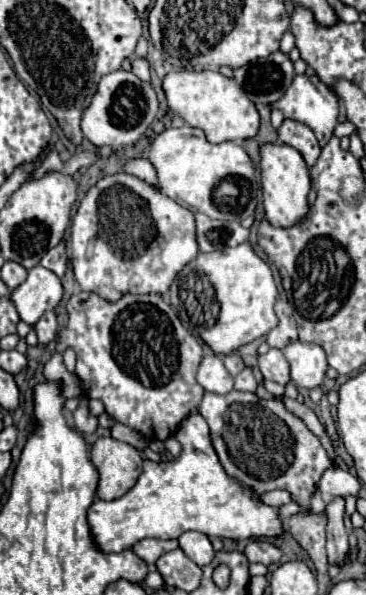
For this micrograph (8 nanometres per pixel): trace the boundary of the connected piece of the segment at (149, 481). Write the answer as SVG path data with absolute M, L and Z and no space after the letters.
M191 414L181 422L177 430L177 440L181 442L179 458L167 462L143 460L143 472L139 480L125 496L111 502L95 500L93 506L89 508L87 520L93 538L103 552L121 552L125 548L131 548L137 540L143 538L161 538L161 540L179 538L187 530L197 530L209 538L229 538L229 540L247 540L247 538L263 538L263 536L279 538L287 532L277 506L263 504L253 488L243 488L239 480L231 480L231 476L223 472L223 466L219 464L219 458L209 438L209 426L201 414Z

